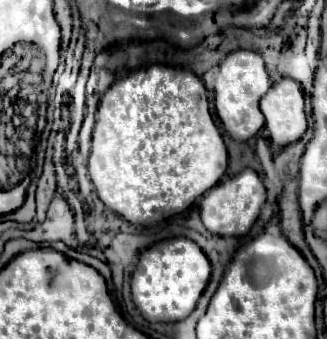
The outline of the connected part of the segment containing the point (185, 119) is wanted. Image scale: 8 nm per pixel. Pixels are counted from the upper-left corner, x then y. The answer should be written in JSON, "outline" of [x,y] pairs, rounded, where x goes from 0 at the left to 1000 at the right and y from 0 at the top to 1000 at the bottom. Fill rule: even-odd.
{"outline":[[[511,192],[437,198],[352,239],[309,286],[272,457],[272,516],[303,587],[394,658],[462,664],[560,628],[609,575],[673,537],[691,501],[694,437],[645,351],[633,263],[596,215]]]}

